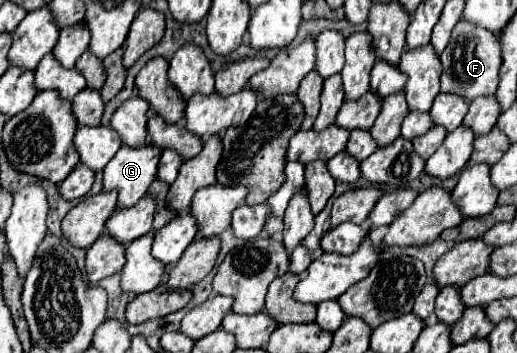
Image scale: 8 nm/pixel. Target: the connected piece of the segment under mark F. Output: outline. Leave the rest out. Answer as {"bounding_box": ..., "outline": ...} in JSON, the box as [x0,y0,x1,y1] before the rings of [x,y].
{"bounding_box":[439,18,501,100],"outline":[[[461,18],[455,24],[451,40],[439,58],[443,64],[441,92],[455,92],[467,100],[473,100],[475,96],[481,94],[495,94],[501,68],[501,46],[499,46],[499,36],[495,32]]]}

